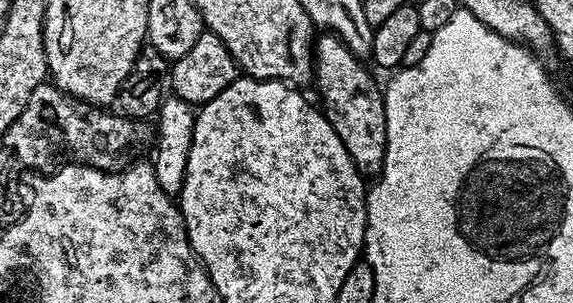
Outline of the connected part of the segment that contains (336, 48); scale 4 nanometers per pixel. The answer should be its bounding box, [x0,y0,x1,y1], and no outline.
[313,35,387,177]

